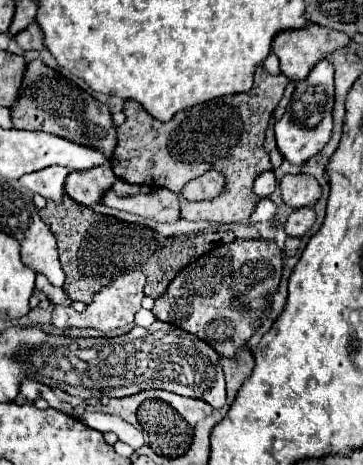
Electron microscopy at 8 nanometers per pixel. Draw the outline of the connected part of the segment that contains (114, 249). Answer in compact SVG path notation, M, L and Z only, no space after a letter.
M64 196L62 204L48 200L46 208L40 210L40 218L46 226L54 232L58 240L58 254L60 264L66 274L64 292L72 300L92 302L92 296L106 286L112 278L126 274L130 270L140 270L146 274L146 296L160 298L168 284L176 278L176 274L194 262L204 252L212 250L220 242L232 242L236 236L232 232L224 232L214 240L206 240L204 234L190 234L190 236L174 236L166 238L146 226L122 222L112 216L98 214L82 204L76 204L72 198Z

